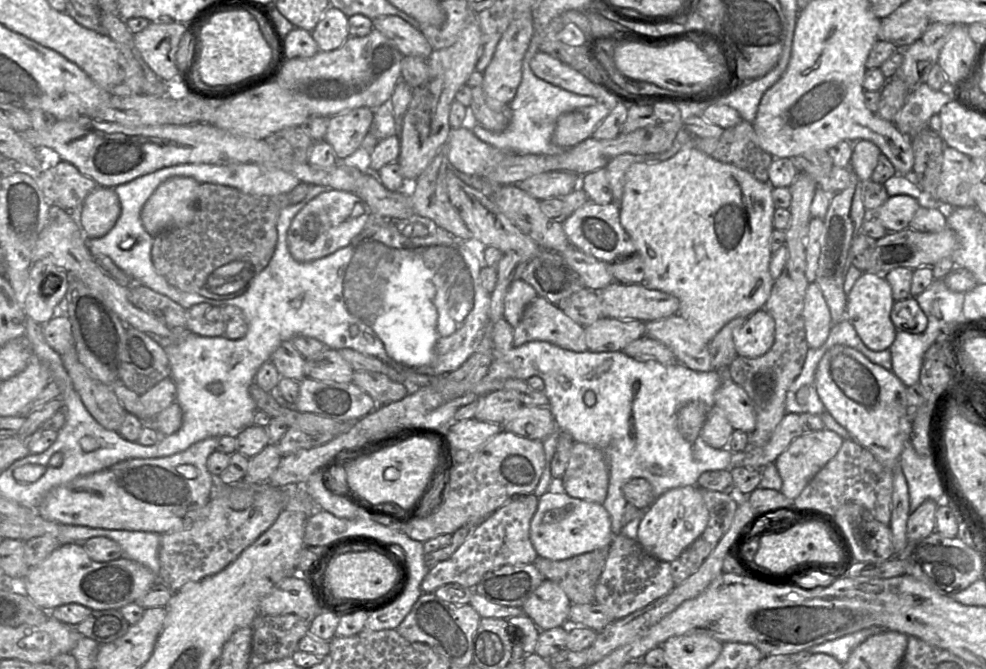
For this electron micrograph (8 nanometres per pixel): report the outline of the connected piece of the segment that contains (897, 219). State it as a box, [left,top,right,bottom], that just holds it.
[869,195,922,232]

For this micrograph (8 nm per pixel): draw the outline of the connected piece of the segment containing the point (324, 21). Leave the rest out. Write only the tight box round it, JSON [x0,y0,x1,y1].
[311,6,350,51]

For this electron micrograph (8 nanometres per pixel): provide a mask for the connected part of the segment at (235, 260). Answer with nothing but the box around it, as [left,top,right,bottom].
[151,182,309,300]

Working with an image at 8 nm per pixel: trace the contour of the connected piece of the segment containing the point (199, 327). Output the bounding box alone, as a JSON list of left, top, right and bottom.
[186,303,225,336]

